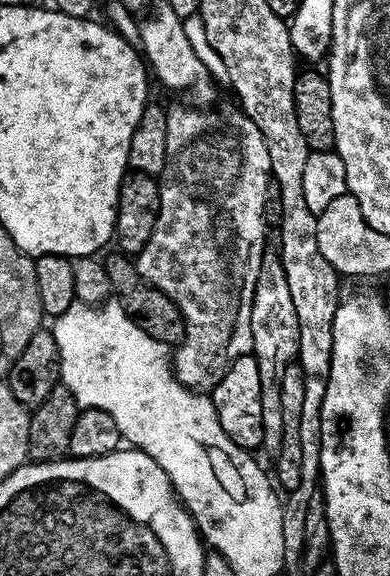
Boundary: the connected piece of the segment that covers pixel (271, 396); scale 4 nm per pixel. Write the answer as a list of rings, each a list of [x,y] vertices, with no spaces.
[[[266,251],[261,258],[261,269],[255,286],[255,298],[251,306],[252,356],[259,366],[259,390],[263,406],[263,448],[276,454],[283,442],[283,402],[279,402],[279,390],[283,382],[283,370],[294,363],[299,346],[299,318],[295,314],[295,302],[291,302],[291,290],[287,290],[287,278],[276,251]]]

